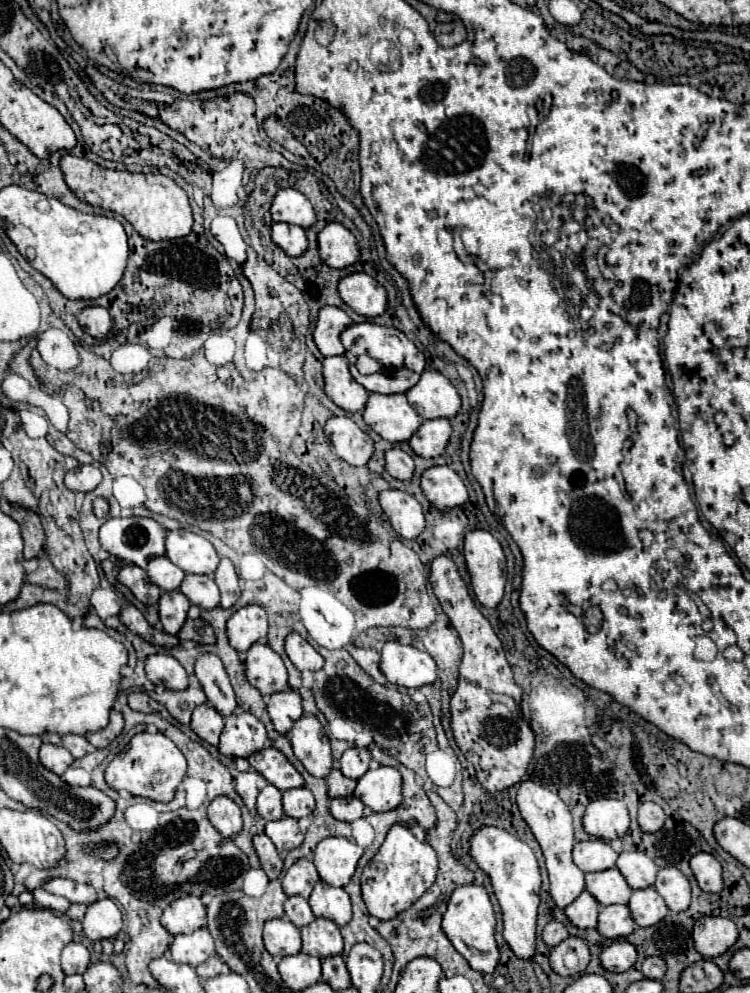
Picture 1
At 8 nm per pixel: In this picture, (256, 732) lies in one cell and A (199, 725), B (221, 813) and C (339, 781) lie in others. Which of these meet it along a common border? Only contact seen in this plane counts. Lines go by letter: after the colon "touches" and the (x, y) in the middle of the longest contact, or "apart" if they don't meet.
A: touches (221, 731)
B: apart
C: apart

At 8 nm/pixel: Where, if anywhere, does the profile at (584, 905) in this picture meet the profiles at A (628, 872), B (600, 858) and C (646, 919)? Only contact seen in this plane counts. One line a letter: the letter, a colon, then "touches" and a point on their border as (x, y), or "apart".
A: apart
B: apart
C: apart

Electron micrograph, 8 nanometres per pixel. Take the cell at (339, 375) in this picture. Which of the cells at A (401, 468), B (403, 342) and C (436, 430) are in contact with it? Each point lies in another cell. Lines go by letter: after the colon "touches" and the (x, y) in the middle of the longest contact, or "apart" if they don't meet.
A: apart
B: touches (352, 376)
C: apart

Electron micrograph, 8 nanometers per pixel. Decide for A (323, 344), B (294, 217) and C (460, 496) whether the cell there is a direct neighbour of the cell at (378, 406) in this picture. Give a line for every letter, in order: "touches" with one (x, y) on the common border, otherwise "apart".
A: apart
B: apart
C: apart

